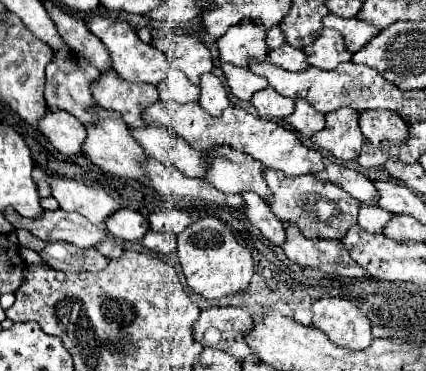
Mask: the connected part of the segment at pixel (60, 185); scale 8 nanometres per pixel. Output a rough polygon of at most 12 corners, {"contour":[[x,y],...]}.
{"contour":[[48,178],[62,210],[102,226],[120,204],[102,188]]}

